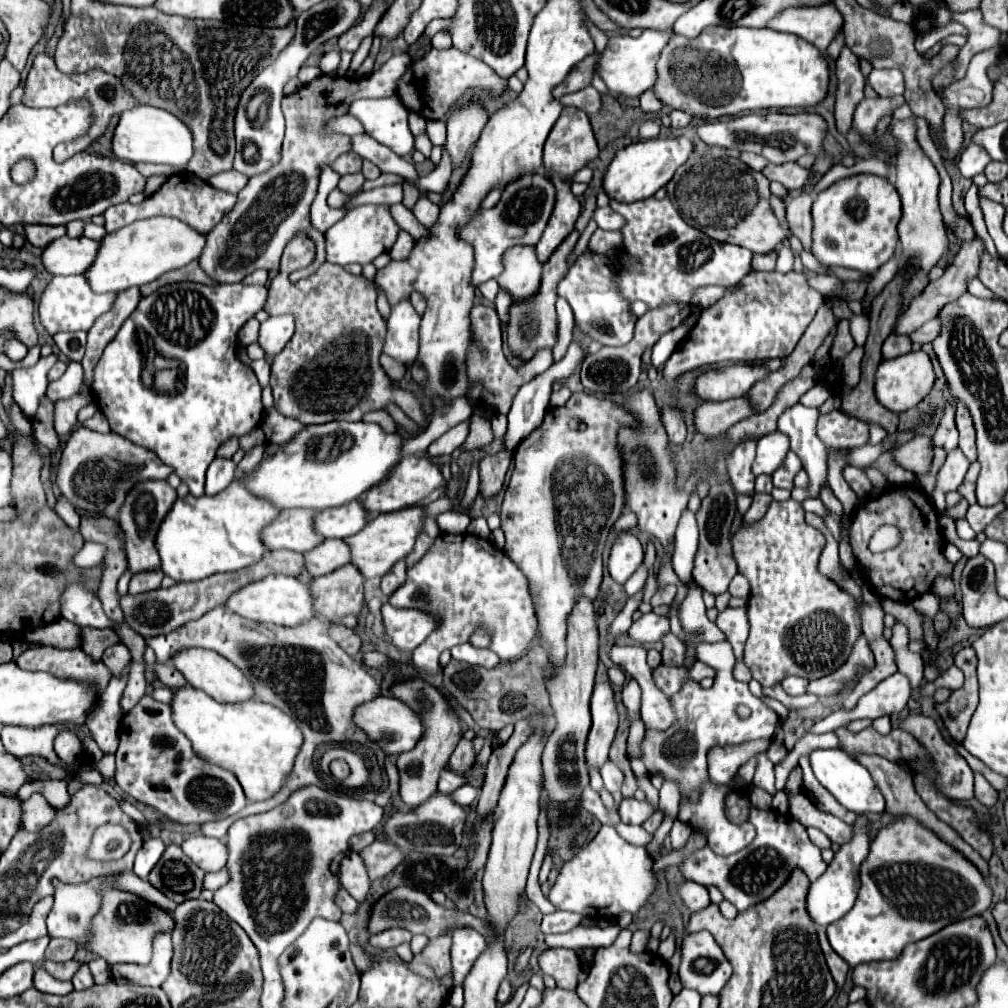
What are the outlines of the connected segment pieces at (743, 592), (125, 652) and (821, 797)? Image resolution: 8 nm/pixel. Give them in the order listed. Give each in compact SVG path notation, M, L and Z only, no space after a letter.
M736 574L736 576L734 576L734 580L730 582L730 588L728 588L728 592L730 592L732 596L748 598L748 594L750 594L750 584L748 584L748 580L746 580L744 576Z
M114 644L114 646L110 646L110 648L104 650L102 662L112 672L112 676L120 678L122 670L128 668L128 666L132 666L132 656L130 656L130 650L124 648L124 644Z
M808 756L800 758L800 766L804 770L804 788L802 788L802 792L812 800L812 804L816 804L816 808L820 808L822 812L838 816L846 824L852 824L856 820L856 814L846 810L846 808L842 808L842 804L838 800L834 800L834 796L816 780L816 776L814 776L814 772L810 768Z

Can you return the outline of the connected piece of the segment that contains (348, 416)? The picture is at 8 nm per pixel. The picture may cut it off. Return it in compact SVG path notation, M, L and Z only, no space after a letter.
M298 232L284 248L280 269L276 278L270 282L270 294L264 310L269 315L292 314L296 322L294 336L286 344L286 348L274 358L272 362L272 394L274 394L274 406L280 414L288 418L296 418L302 424L324 424L332 420L360 420L366 412L372 410L384 410L388 404L396 404L404 410L408 418L412 418L420 428L425 426L424 406L422 398L412 392L398 388L382 370L378 358L382 354L384 336L386 336L386 322L382 320L378 308L376 308L376 286L374 282L366 280L364 276L352 276L342 266L324 262L318 272L314 272L310 278L304 278L296 284L288 280L292 270L308 266L316 256L314 242L304 234Z

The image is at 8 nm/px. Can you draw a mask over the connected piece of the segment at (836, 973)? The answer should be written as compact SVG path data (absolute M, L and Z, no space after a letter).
M818 926L816 928L818 932L818 942L820 942L820 948L824 952L824 958L826 958L826 964L836 980L836 984L842 988L844 986L844 978L846 978L846 972L848 972L848 964L844 960L840 960L840 956L836 956L836 952L832 952L830 944L828 944L828 938L826 938L826 928L824 926Z

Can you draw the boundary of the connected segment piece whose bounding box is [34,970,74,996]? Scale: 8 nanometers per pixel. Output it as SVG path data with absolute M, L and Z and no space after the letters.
M36 970L34 972L34 986L40 990L40 992L48 992L48 994L70 994L74 988L70 982L56 982L56 978L50 978L46 976L44 970Z

